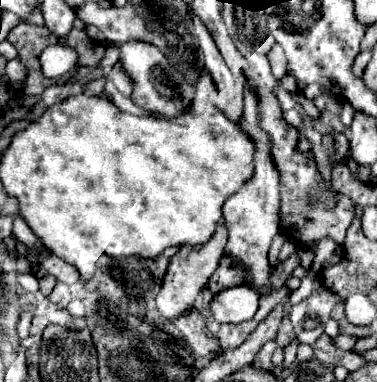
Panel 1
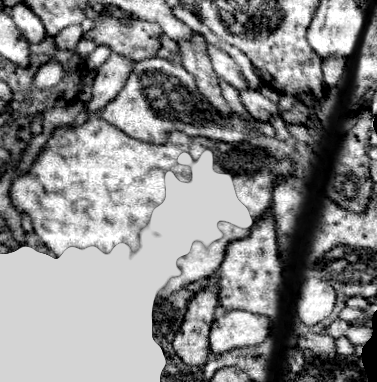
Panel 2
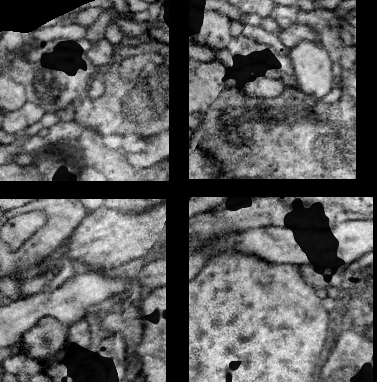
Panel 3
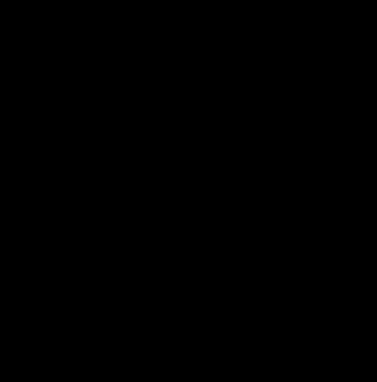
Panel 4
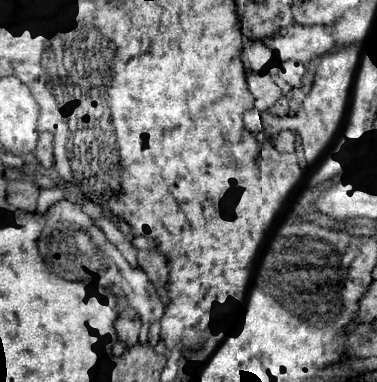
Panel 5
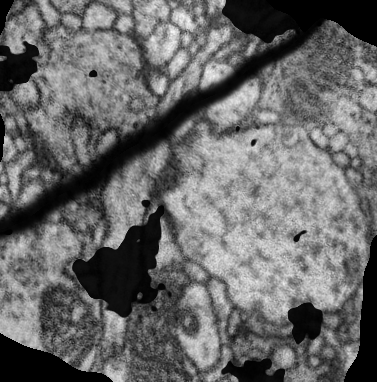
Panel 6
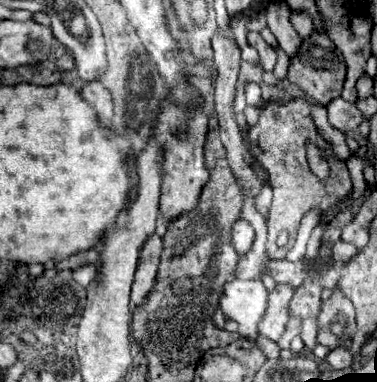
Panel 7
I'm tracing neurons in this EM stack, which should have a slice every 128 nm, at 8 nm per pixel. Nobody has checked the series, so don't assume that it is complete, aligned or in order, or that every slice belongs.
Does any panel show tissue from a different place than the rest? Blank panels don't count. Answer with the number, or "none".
5

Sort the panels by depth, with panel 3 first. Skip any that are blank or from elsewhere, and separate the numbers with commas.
3, 7, 6, 1, 2

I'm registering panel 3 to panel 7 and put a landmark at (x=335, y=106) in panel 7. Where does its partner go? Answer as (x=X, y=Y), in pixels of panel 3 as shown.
(x=100, y=54)

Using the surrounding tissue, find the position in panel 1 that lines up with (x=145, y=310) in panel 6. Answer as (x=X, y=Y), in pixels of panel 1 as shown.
(x=192, y=62)

